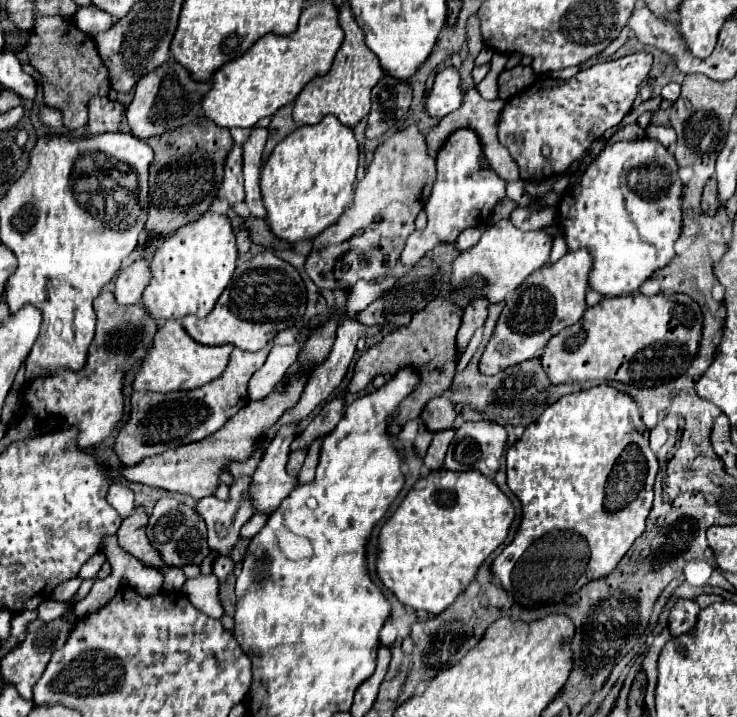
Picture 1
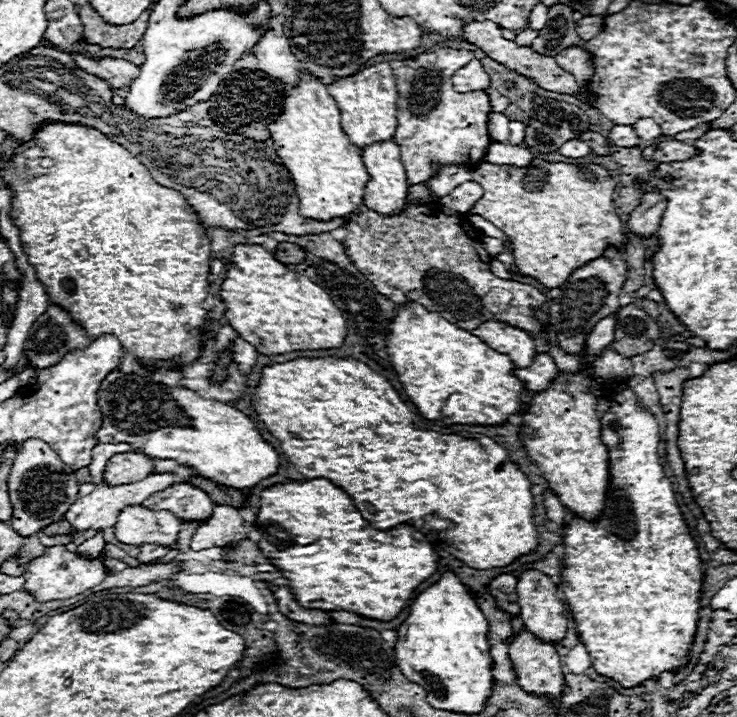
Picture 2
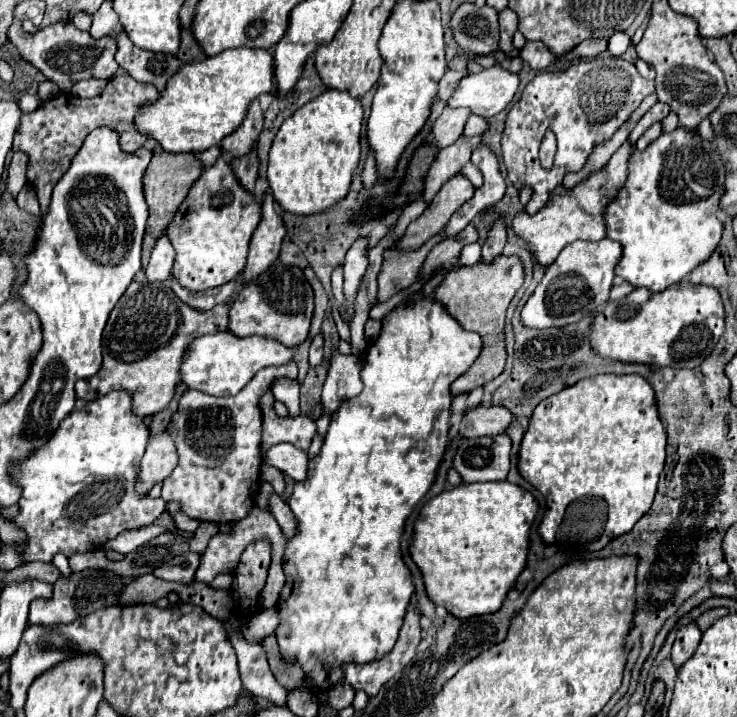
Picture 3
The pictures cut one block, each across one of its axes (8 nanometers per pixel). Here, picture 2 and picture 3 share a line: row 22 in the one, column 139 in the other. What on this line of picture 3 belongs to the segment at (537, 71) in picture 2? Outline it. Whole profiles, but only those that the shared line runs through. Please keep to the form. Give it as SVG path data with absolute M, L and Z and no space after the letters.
M166 432L150 438L140 462L140 472L136 474L136 492L148 494L156 482L162 482L176 468L176 462L176 446Z

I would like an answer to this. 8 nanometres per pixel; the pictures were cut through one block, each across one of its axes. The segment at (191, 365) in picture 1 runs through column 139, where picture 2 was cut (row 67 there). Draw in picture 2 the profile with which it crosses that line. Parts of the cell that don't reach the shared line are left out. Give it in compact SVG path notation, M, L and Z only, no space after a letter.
M378 62L354 76L340 78L328 86L328 92L336 100L342 112L342 128L352 140L352 144L356 144L358 148L364 148L374 142L394 140L394 134L398 128L398 120L396 120L398 92L396 92L394 74L388 62Z

